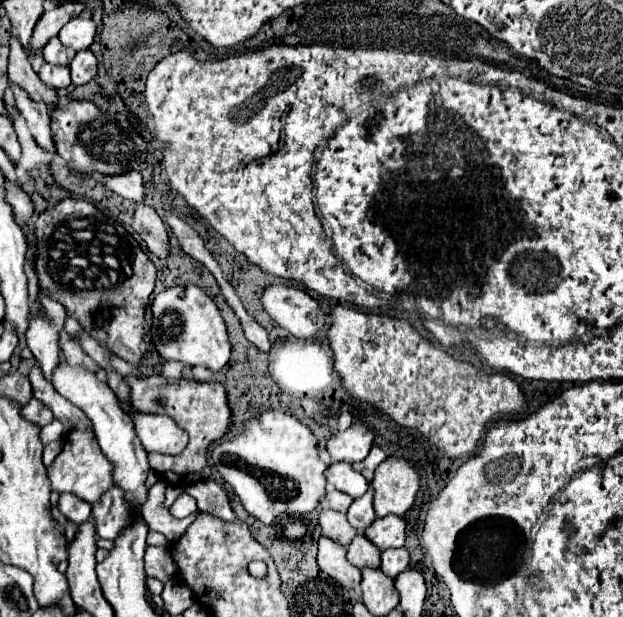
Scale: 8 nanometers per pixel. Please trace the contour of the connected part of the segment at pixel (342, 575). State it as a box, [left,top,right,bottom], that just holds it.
[317,536,361,588]

